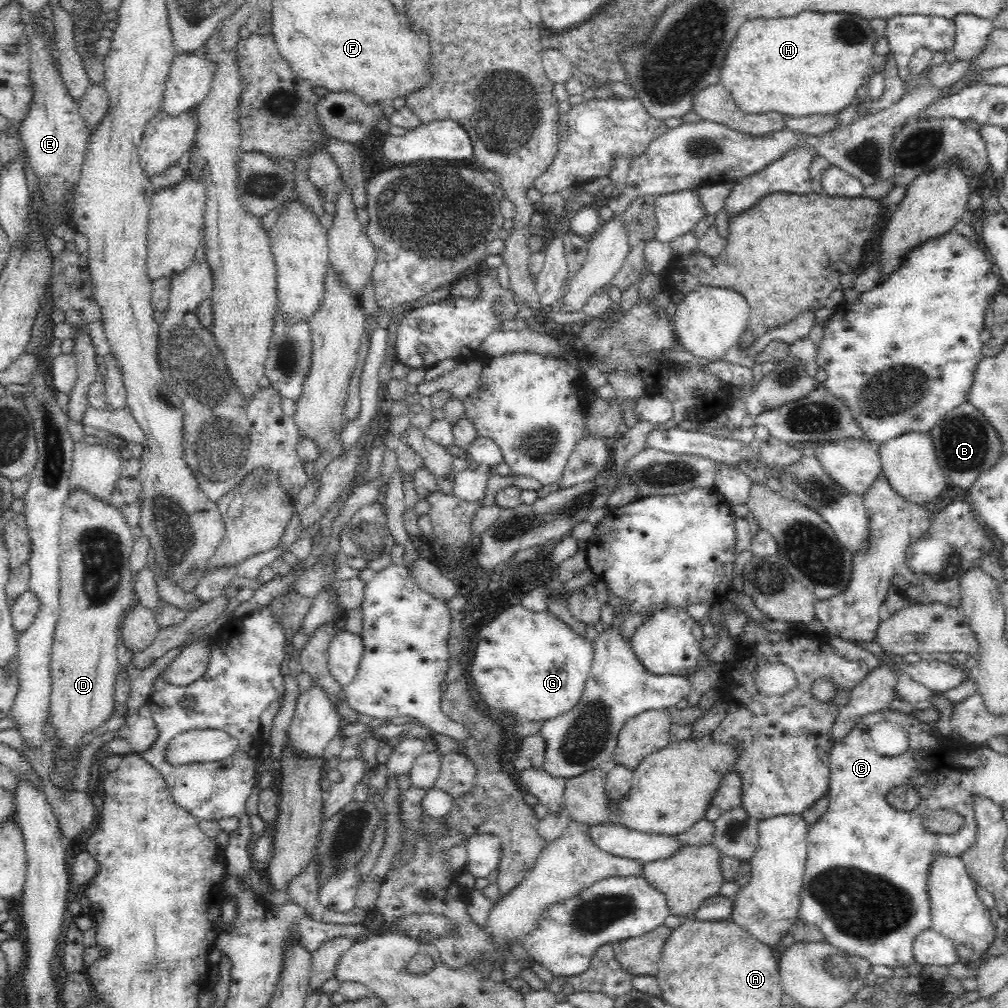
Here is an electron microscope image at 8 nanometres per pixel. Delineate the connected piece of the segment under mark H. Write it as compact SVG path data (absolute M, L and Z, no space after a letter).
M803 11L790 17L757 17L742 24L728 46L719 83L730 92L738 108L748 114L770 111L794 117L834 114L850 105L858 88L864 85L877 40L868 19L846 12Z

